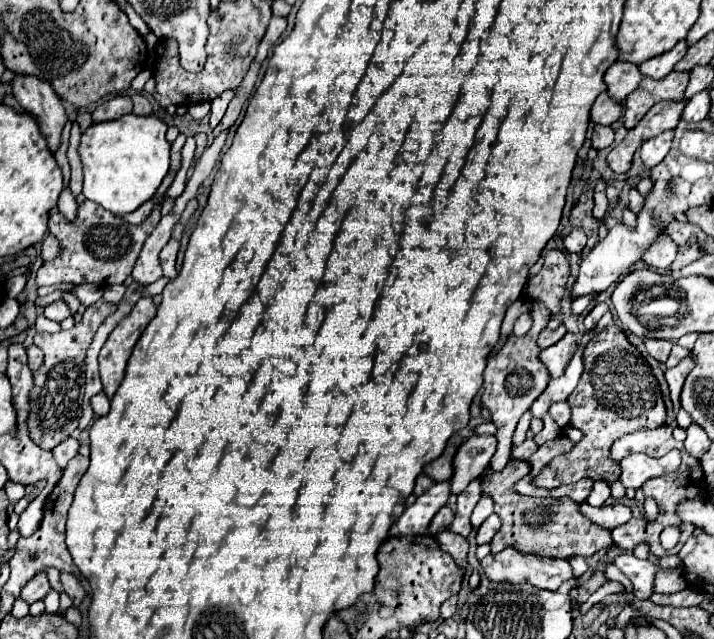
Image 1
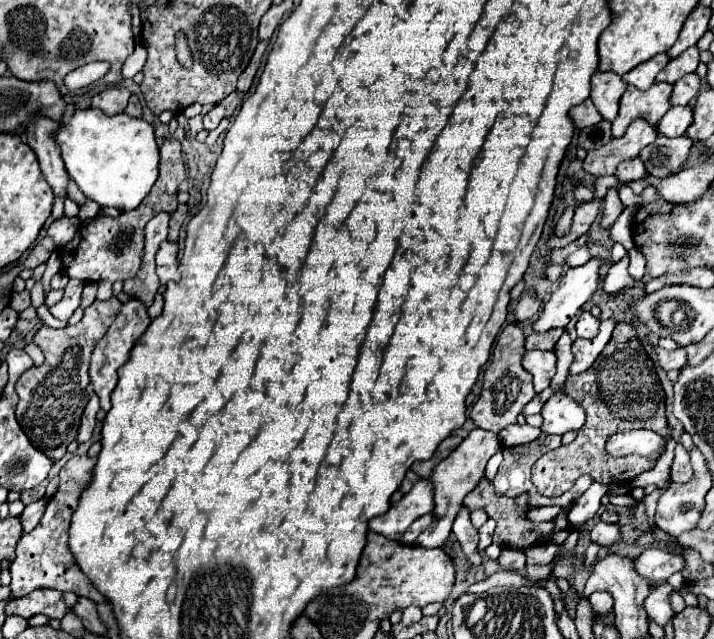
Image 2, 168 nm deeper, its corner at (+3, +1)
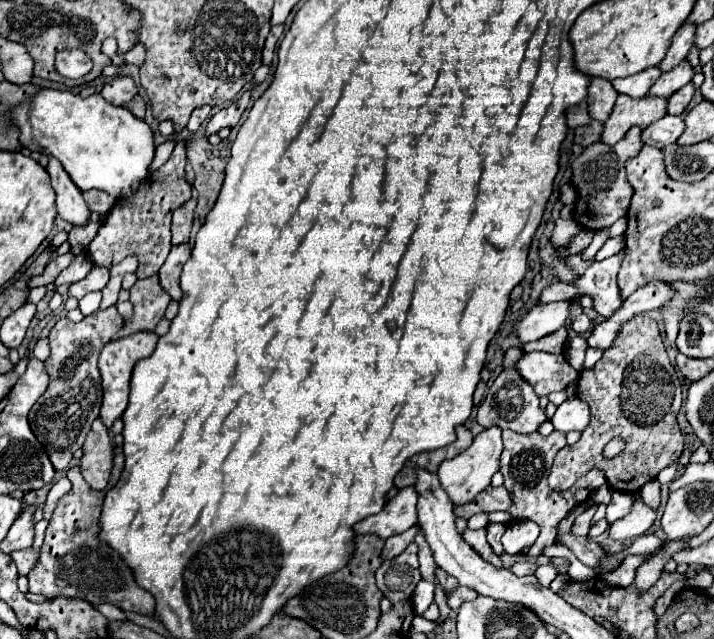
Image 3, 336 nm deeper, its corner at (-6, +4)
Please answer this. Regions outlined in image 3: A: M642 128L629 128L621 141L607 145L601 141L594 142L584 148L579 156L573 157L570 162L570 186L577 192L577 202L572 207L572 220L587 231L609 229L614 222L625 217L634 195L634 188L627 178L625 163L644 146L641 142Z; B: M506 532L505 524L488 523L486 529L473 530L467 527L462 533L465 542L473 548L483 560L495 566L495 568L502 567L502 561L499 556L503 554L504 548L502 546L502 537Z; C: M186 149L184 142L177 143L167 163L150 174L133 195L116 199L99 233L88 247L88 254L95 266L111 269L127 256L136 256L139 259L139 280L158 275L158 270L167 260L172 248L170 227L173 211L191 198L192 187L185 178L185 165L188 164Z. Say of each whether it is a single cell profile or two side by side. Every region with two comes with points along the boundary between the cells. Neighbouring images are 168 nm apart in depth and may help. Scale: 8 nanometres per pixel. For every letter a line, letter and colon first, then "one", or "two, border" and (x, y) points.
A: one
B: two, border (486, 529), (486, 541), (498, 556)
C: one

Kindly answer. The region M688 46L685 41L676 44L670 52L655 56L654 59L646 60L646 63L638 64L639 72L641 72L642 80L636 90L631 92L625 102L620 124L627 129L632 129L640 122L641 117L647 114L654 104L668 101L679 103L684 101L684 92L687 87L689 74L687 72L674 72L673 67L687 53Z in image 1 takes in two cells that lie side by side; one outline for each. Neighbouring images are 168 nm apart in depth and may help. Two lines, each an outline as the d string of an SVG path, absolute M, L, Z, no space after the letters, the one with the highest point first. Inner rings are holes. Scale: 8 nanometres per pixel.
M685 41L676 44L670 52L655 56L654 59L646 60L646 63L638 64L642 76L652 80L662 80L673 71L673 67L687 53L688 46Z
M671 71L662 80L652 80L643 77L636 90L631 92L625 102L620 124L632 129L640 122L654 104L668 101L679 103L684 101L689 74L687 72Z

